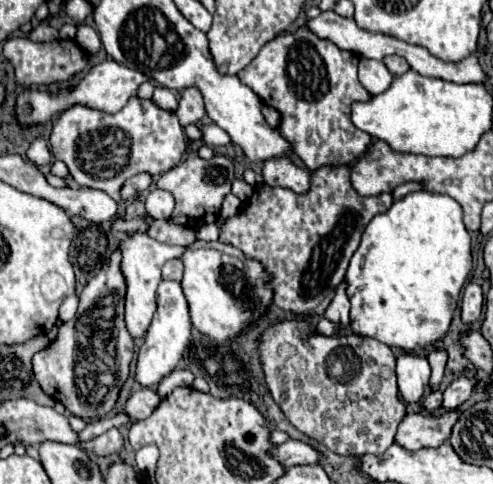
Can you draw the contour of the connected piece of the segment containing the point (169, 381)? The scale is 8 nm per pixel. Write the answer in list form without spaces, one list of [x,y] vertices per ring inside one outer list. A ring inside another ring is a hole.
[[[176,368],[170,376],[166,376],[166,378],[158,384],[156,392],[158,392],[160,398],[164,398],[164,396],[168,396],[168,394],[170,394],[174,388],[178,388],[178,386],[190,386],[192,378],[194,378],[194,374],[190,374],[188,370]]]

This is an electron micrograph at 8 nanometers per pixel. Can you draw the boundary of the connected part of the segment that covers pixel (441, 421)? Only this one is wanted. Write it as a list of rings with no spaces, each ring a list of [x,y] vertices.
[[[450,410],[444,414],[408,414],[400,422],[400,428],[396,432],[396,440],[406,450],[414,452],[420,448],[438,448],[442,446],[454,428],[454,424],[460,420],[462,410]]]

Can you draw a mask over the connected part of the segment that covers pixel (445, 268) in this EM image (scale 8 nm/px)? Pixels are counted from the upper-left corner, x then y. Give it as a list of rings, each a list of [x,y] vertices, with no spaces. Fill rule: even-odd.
[[[418,190],[408,194],[390,206],[388,212],[376,216],[364,230],[362,242],[350,260],[346,282],[348,296],[352,300],[352,322],[354,334],[372,336],[388,346],[414,352],[416,348],[428,348],[438,342],[452,320],[458,304],[458,294],[472,270],[470,234],[462,224],[462,208],[446,194],[430,194]]]

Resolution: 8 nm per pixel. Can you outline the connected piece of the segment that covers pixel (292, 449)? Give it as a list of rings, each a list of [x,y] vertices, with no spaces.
[[[288,440],[276,446],[276,452],[272,452],[272,456],[276,456],[280,464],[284,464],[286,468],[292,468],[298,464],[318,464],[322,458],[322,452],[306,442]]]

